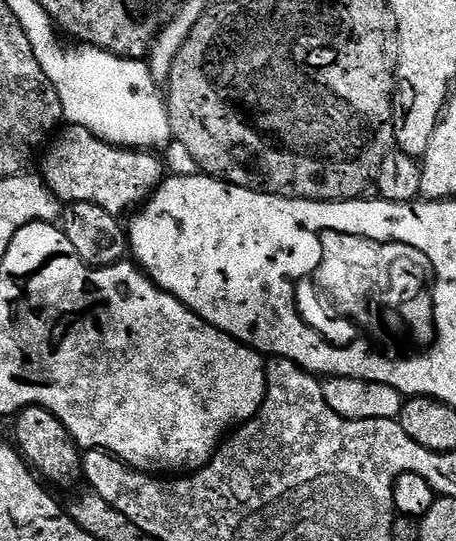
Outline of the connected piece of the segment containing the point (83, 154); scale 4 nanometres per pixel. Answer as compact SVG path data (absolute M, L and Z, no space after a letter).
M71 124L65 125L47 143L43 154L43 180L49 192L61 204L69 202L98 204L98 208L106 208L106 212L117 216L124 216L124 213L127 215L143 206L166 177L164 166L156 159L159 157L155 153L111 146L98 136L94 136L94 132Z

